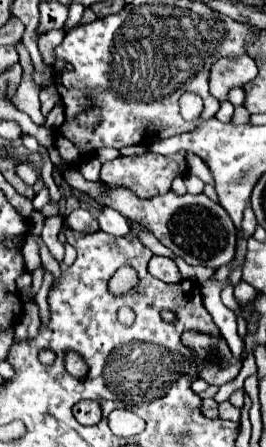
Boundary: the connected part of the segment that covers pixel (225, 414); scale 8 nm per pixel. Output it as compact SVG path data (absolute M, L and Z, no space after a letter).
M226 400L226 402L218 404L218 418L220 420L234 420L234 422L240 424L240 410L238 408L234 410L234 406Z

